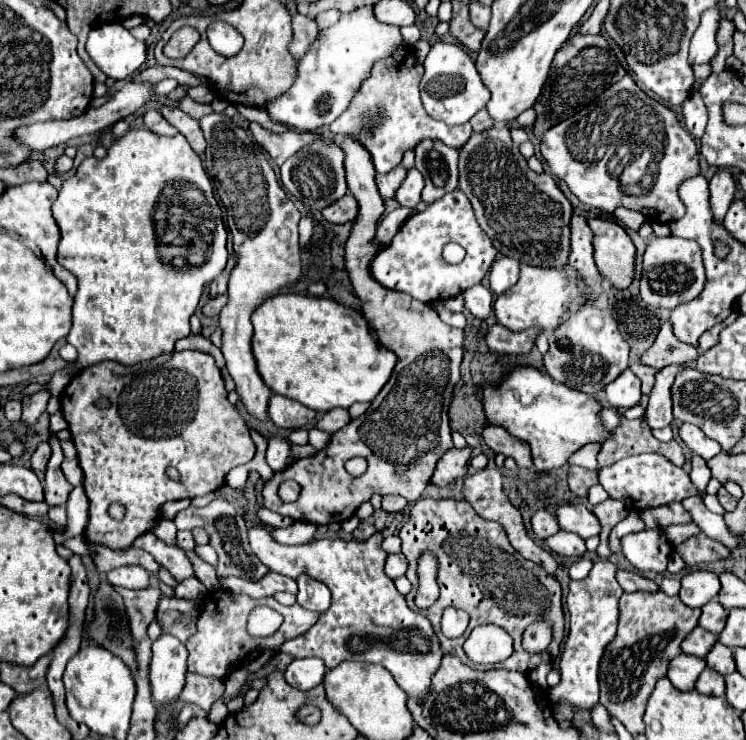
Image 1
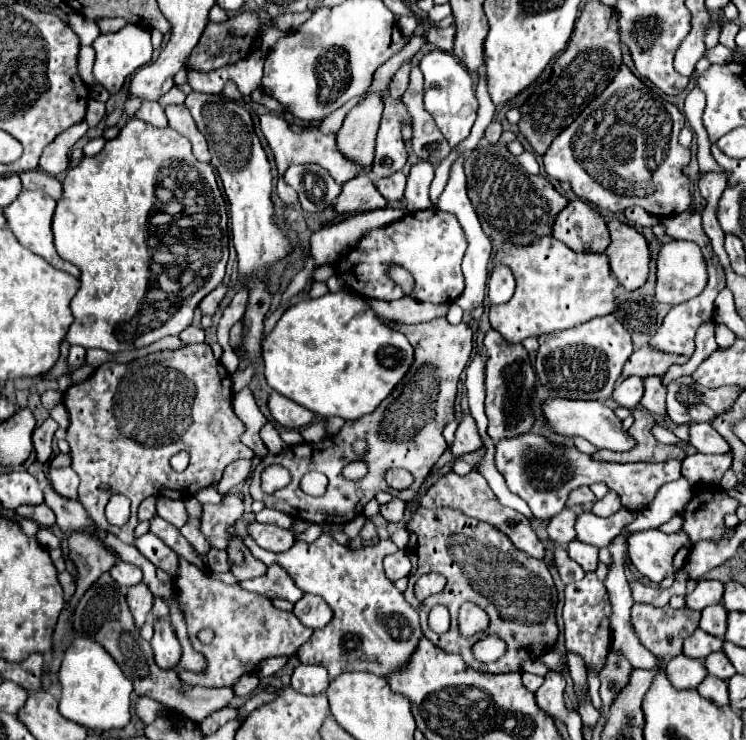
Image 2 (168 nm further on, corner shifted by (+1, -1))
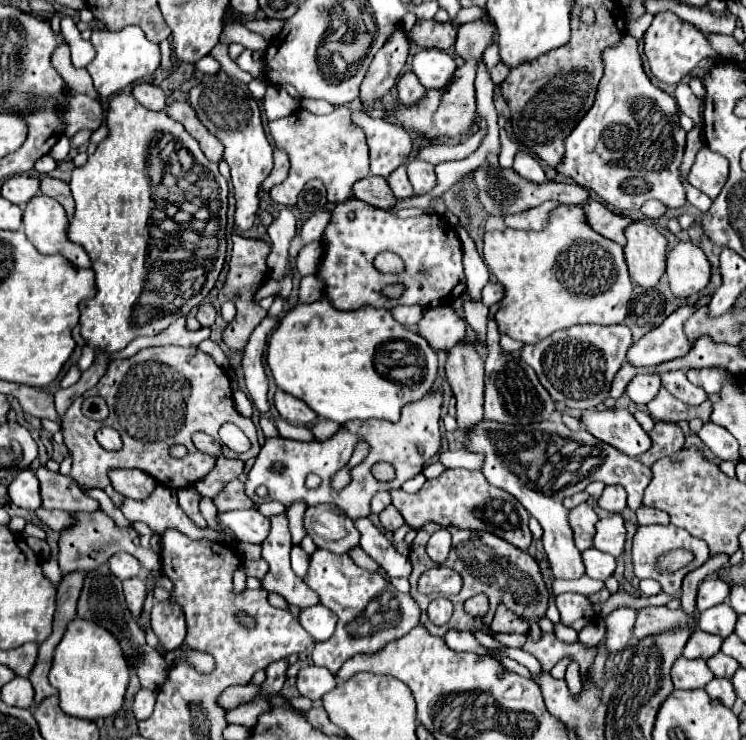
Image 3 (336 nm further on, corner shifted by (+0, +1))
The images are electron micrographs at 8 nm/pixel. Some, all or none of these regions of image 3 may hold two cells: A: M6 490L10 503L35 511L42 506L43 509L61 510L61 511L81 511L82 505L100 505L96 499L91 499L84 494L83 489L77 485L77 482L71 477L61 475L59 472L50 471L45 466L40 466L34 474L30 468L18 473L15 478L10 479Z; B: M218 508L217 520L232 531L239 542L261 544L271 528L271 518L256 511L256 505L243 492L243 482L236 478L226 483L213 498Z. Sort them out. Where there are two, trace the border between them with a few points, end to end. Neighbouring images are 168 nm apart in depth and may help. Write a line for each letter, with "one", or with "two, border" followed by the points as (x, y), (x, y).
A: two, border (35, 474), (38, 490), (41, 505)
B: two, border (255, 510), (253, 508), (242, 508), (219, 512)

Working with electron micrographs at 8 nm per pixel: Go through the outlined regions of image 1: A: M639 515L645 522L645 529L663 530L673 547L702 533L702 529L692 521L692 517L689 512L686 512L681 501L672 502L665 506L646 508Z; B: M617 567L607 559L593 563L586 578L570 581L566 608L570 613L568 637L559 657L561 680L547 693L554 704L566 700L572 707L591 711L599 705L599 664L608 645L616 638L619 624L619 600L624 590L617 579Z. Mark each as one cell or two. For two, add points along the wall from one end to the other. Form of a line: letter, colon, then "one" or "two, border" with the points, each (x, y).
A: two, border (691, 521), (667, 524), (663, 529)
B: one

